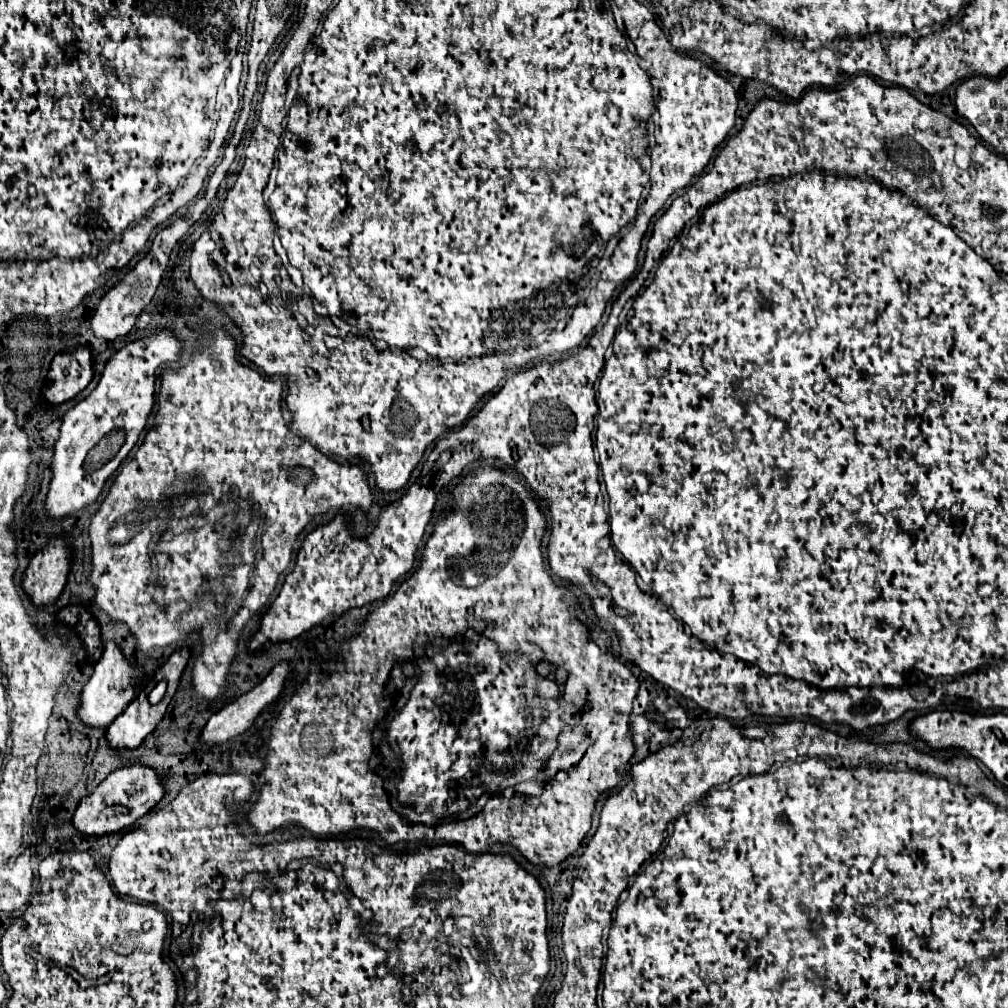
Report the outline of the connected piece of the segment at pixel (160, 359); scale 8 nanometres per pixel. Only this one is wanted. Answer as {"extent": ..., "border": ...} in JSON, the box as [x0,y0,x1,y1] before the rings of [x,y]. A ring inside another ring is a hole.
{"extent":[45,331,183,521],"border":[[[159,331],[149,337],[127,343],[107,361],[101,381],[95,387],[95,391],[65,413],[63,425],[61,425],[61,437],[55,443],[53,479],[51,479],[51,487],[49,487],[49,495],[47,495],[47,503],[45,503],[49,517],[59,521],[59,519],[83,509],[85,505],[93,503],[99,497],[105,481],[115,473],[115,469],[121,465],[121,461],[129,455],[129,451],[133,449],[133,445],[139,439],[139,433],[147,425],[147,419],[155,405],[155,379],[157,379],[159,367],[165,363],[171,363],[171,361],[179,361],[181,351],[183,351],[181,339],[177,339],[177,335],[173,335],[171,331]],[[113,427],[125,429],[125,433],[127,433],[125,445],[101,469],[85,471],[83,465],[85,465],[87,453]]]}

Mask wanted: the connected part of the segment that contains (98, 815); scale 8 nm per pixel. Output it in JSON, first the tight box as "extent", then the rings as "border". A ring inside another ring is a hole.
{"extent":[73,765,165,835],"border":[[[145,765],[121,767],[121,769],[113,771],[103,783],[99,783],[99,787],[91,795],[81,799],[81,803],[73,815],[73,825],[85,835],[115,833],[115,831],[121,831],[121,829],[133,825],[143,815],[147,815],[163,799],[163,795],[165,795],[163,777],[155,769],[145,767]],[[115,805],[121,805],[129,811],[127,813],[115,811],[113,809]]]}

